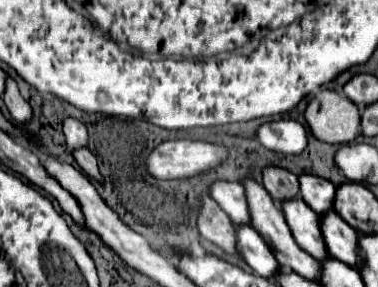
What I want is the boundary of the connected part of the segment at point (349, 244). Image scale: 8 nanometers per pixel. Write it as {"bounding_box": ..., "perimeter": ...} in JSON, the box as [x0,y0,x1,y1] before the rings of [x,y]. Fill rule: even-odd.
{"bounding_box":[319,211,361,267],"perimeter":[[[331,211],[331,215],[321,215],[319,227],[327,253],[351,267],[359,267],[361,257],[355,229],[351,229],[335,211]]]}

